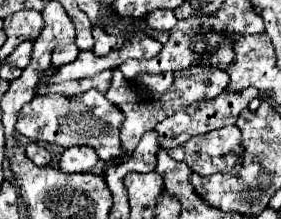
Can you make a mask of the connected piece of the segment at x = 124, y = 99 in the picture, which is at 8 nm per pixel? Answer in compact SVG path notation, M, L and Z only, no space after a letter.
M113 69L113 79L111 79L111 87L109 91L105 93L107 99L119 107L119 111L125 115L123 123L121 123L121 147L123 147L123 159L113 159L111 163L105 163L107 165L119 165L123 161L127 161L131 157L131 151L137 147L139 139L143 137L143 133L151 131L159 121L171 117L173 113L177 113L179 109L195 103L195 101L201 101L201 99L211 99L211 97L217 97L225 91L229 79L227 79L227 73L221 71L221 69L189 69L189 71L179 71L175 73L175 83L171 87L171 91L165 91L163 95L155 95L151 91L143 91L135 81L129 81L125 79L125 75L121 75L119 69Z

